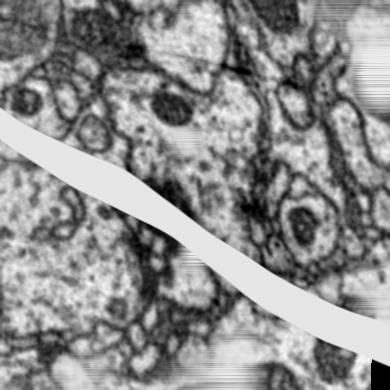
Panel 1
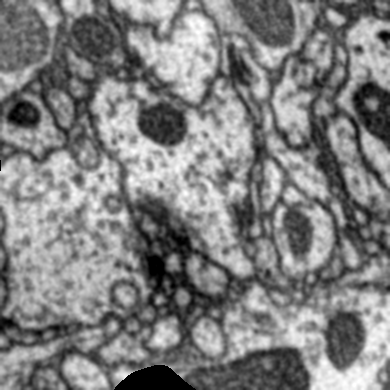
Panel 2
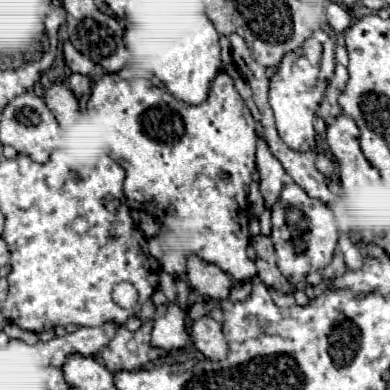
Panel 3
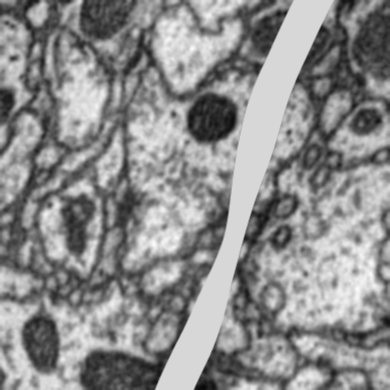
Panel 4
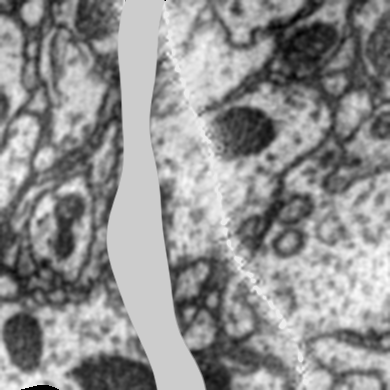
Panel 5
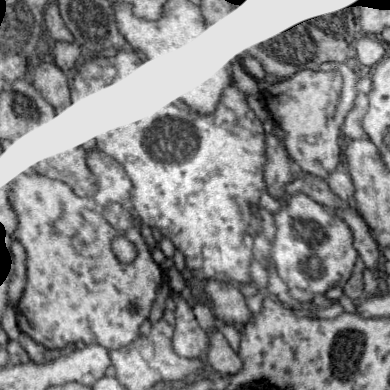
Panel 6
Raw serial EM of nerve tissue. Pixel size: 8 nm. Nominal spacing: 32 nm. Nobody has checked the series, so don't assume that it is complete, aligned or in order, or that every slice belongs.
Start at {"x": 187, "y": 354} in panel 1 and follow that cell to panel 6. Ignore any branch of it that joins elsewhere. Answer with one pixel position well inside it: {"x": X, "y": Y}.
{"x": 220, "y": 355}

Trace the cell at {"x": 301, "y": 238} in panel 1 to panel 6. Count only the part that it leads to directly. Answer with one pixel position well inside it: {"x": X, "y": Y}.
{"x": 316, "y": 257}

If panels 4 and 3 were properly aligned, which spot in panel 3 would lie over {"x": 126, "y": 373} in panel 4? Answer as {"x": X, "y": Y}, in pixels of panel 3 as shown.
{"x": 250, "y": 378}

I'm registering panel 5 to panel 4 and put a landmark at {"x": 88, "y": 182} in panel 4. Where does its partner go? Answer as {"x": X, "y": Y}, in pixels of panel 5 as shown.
{"x": 81, "y": 181}

